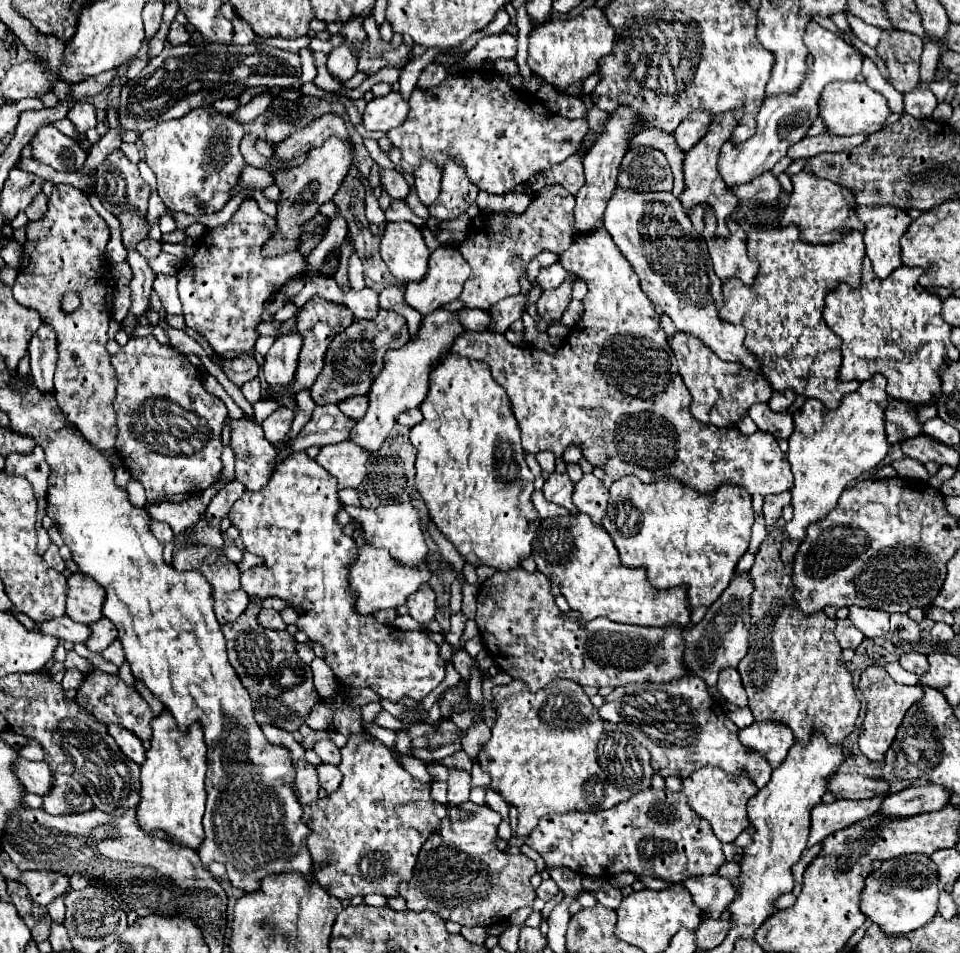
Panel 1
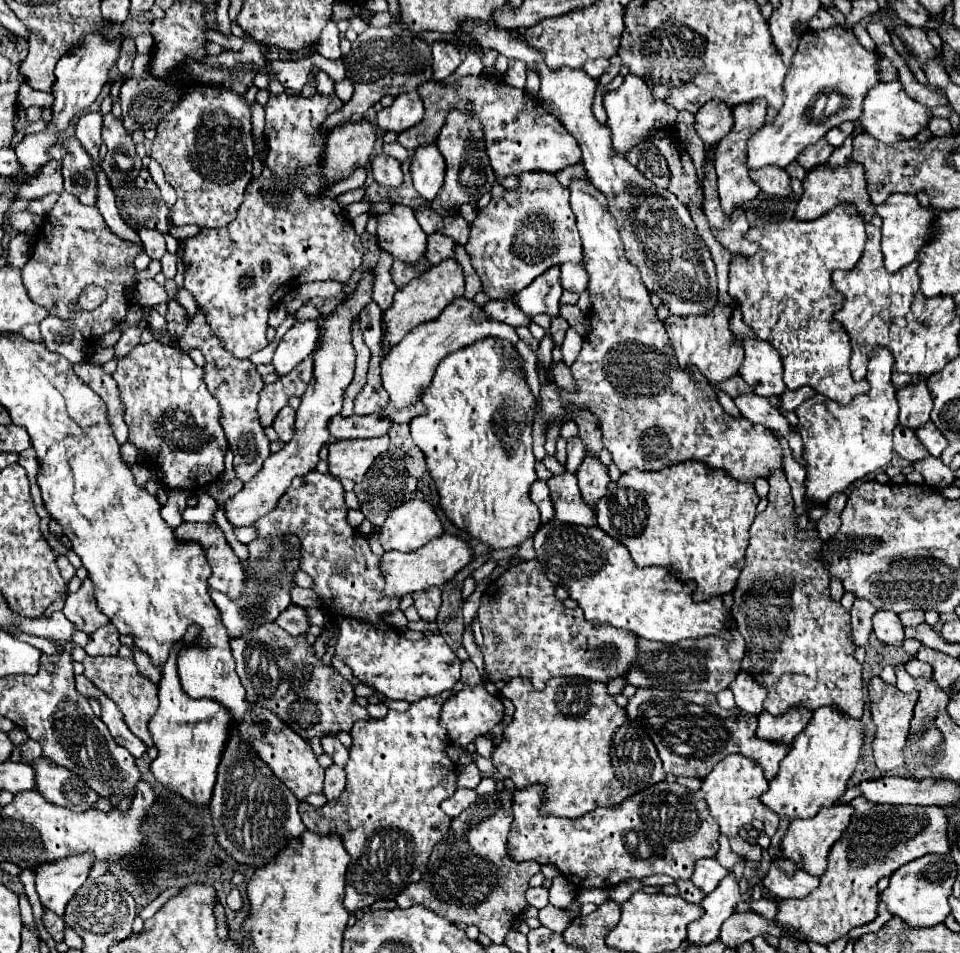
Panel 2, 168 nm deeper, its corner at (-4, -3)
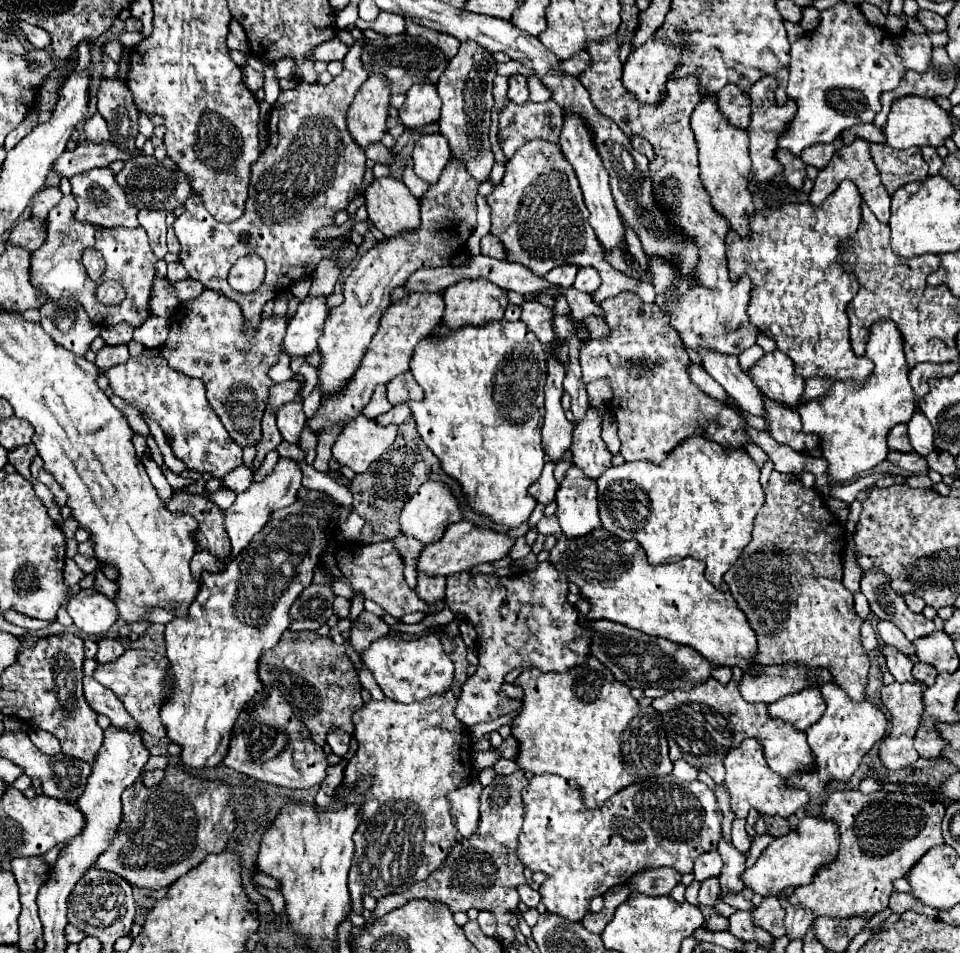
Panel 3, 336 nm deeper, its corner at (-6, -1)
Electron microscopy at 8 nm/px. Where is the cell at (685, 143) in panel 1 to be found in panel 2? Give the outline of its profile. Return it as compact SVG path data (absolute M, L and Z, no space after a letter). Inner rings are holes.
M714 98L706 102L698 114L696 114L696 130L704 144L716 144L720 138L724 138L732 126L734 126L732 108L726 106L726 102Z

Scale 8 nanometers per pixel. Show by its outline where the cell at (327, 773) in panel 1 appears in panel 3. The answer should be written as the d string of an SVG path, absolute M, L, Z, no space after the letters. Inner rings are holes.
M340 760L334 766L328 766L326 778L322 780L320 790L324 790L324 794L328 796L334 796L334 792L342 786L342 782L344 782L344 760Z

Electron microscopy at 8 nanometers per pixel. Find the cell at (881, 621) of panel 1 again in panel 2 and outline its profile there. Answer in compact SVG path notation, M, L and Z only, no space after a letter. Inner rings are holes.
M878 610L872 618L872 626L874 626L874 634L880 642L890 644L890 646L902 646L904 644L904 628L902 628L896 614Z

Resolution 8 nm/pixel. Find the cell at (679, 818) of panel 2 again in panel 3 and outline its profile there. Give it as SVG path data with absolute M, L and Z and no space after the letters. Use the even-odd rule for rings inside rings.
M544 774L534 776L522 790L522 802L524 826L518 838L516 856L532 872L540 870L548 874L548 880L540 886L542 904L550 914L566 920L582 920L594 896L602 896L616 884L626 884L634 874L642 870L670 866L680 874L692 872L694 860L702 852L716 850L720 842L722 812L716 804L714 792L698 780L678 782L674 776L662 776L654 782L630 784L628 788L624 788L624 792L618 792L616 796L606 800L602 808L588 810L584 808L584 804L580 804L576 782L556 774Z

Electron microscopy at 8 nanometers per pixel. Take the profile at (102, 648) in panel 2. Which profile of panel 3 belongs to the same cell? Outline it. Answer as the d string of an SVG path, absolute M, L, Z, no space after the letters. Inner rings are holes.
M100 636L100 638L96 640L96 644L98 644L96 660L102 662L102 664L108 662L108 660L112 660L112 658L116 658L116 656L122 656L124 650L126 650L118 640L114 640L114 638L106 638L106 636Z

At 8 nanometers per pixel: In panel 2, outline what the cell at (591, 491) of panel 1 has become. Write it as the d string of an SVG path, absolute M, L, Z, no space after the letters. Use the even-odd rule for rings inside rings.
M588 456L582 460L582 464L576 470L578 486L582 492L582 498L594 508L596 502L606 494L606 486L610 482L608 468L600 462L598 456Z

